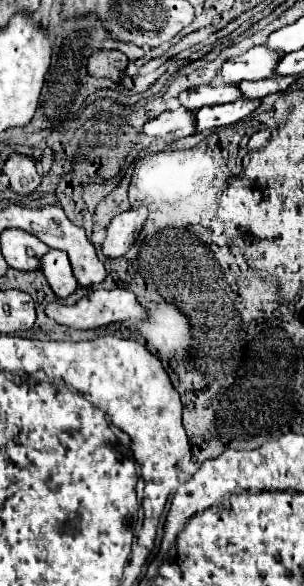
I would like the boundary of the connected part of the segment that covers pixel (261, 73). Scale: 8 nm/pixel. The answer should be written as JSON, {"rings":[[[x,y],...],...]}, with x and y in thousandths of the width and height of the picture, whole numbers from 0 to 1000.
{"rings":[[[878,77],[832,80],[813,90],[753,101],[734,111],[727,125],[717,125],[694,142],[793,142],[793,138],[878,135],[905,125],[931,97],[938,97],[931,87],[885,84]]]}

